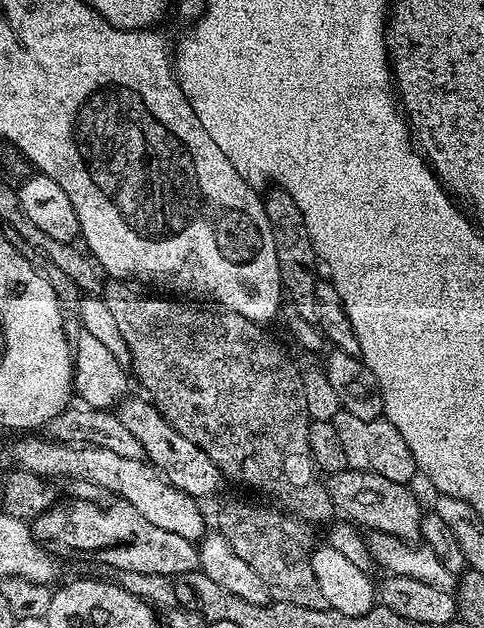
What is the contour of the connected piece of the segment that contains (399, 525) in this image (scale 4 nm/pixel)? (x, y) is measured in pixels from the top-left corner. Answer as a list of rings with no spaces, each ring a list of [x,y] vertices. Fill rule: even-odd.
[[[350,468],[330,475],[325,485],[332,507],[338,513],[340,510],[343,513],[340,515],[356,527],[367,532],[397,536],[404,540],[415,540],[420,537],[419,521],[423,519],[424,511],[419,510],[419,502],[410,490],[410,485],[385,480],[385,476],[377,476],[373,472]]]

